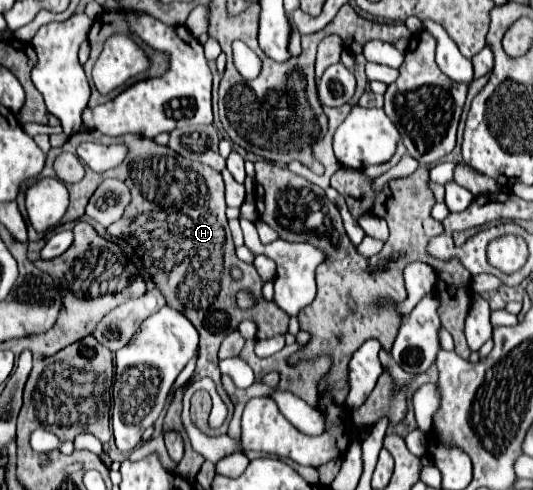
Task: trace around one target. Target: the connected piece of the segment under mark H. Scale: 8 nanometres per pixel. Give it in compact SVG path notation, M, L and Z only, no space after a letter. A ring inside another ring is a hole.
M85 131L77 135L77 143L65 143L61 149L55 149L55 155L47 157L45 177L53 177L53 161L59 153L71 151L75 153L81 141L93 143L121 143L127 147L127 157L115 169L105 173L93 173L85 167L85 177L81 181L97 181L105 177L121 179L131 191L131 205L125 209L123 219L113 223L107 231L113 237L127 241L137 255L141 255L145 269L149 271L155 287L165 295L167 305L175 311L183 313L199 331L199 357L197 367L191 381L201 377L211 377L217 385L221 397L227 397L221 387L219 359L217 351L221 341L237 329L243 319L255 319L259 331L273 337L287 331L287 315L277 309L277 305L267 303L259 297L261 279L257 277L253 267L247 267L237 259L231 231L227 227L225 217L225 185L219 171L213 171L199 161L189 161L175 153L169 147L157 145L153 139L141 135L123 135L123 137L105 137L99 131ZM237 263L243 269L243 279L233 281L229 275L229 267ZM251 291L255 295L255 305L249 309L239 309L237 293Z

